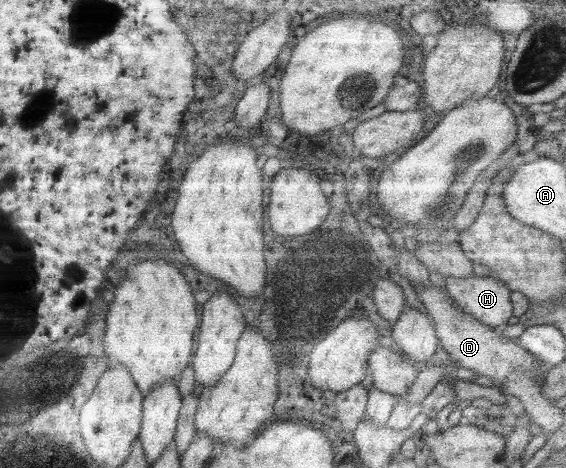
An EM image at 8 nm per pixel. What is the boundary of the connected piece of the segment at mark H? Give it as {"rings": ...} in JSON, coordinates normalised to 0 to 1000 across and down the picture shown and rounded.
{"rings":[[[784,592],[784,622],[841,686],[871,703],[894,694],[903,675],[901,622],[873,592]]]}

